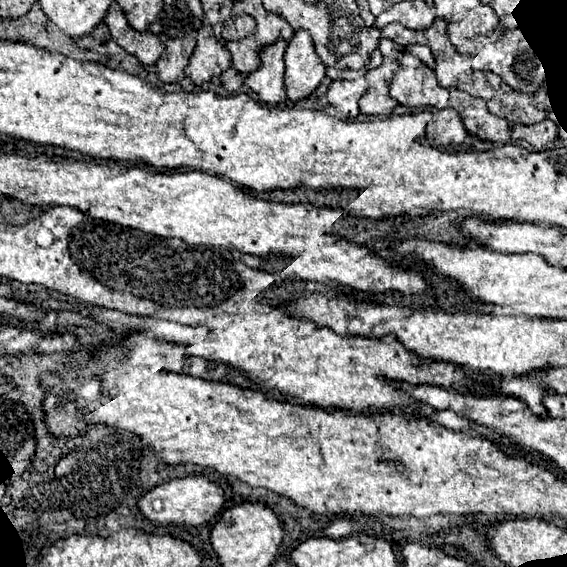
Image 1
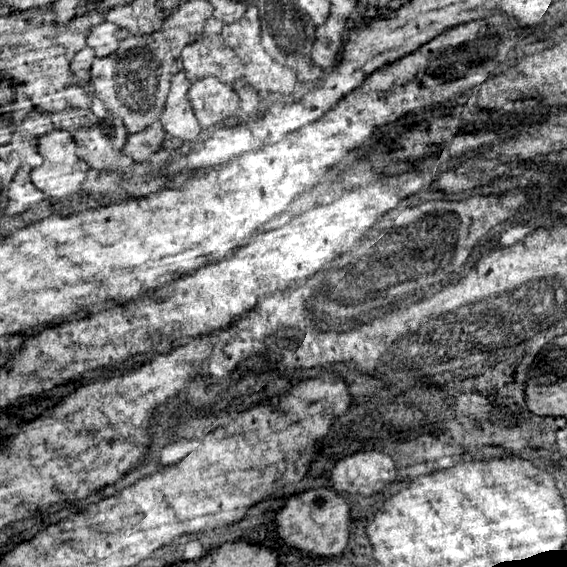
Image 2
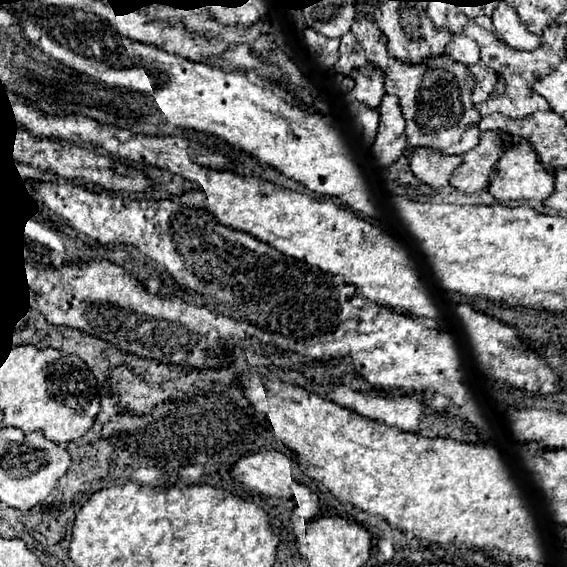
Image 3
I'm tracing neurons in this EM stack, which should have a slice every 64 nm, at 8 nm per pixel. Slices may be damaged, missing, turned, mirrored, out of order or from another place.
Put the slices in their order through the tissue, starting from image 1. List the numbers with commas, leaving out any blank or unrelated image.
1, 3, 2

